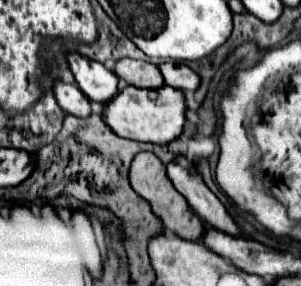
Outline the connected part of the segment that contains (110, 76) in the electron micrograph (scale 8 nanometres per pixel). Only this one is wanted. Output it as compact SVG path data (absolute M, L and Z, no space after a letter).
M78 53L68 55L68 63L70 63L70 69L72 69L82 93L88 99L106 105L120 93L118 75L114 71L110 71L106 65L94 63Z

